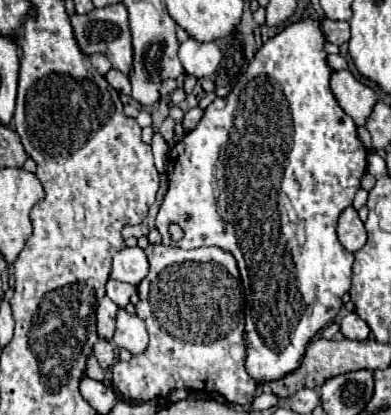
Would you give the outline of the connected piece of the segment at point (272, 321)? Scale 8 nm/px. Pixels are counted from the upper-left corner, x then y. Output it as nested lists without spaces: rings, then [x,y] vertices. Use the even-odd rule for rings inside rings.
[[[302,17],[298,23],[286,25],[278,35],[268,39],[254,55],[250,61],[246,73],[238,79],[238,83],[232,87],[230,95],[224,99],[214,99],[208,109],[204,111],[200,123],[196,125],[194,131],[188,131],[186,137],[172,147],[168,153],[168,163],[166,163],[166,175],[168,175],[168,193],[164,197],[164,203],[156,215],[156,229],[162,235],[164,245],[174,245],[180,249],[196,249],[204,245],[214,245],[220,247],[228,253],[232,253],[238,261],[240,267],[240,277],[244,283],[244,299],[246,299],[246,371],[256,383],[270,383],[284,379],[286,375],[294,373],[300,369],[304,353],[312,337],[334,323],[336,315],[342,309],[342,295],[350,289],[350,275],[352,275],[352,261],[354,255],[348,253],[336,239],[336,223],[340,213],[352,205],[352,199],[356,191],[360,189],[360,179],[366,173],[368,167],[368,151],[358,139],[356,125],[352,117],[348,117],[342,107],[338,105],[332,89],[330,89],[330,77],[334,69],[326,61],[326,51],[324,51],[326,37],[322,33],[322,27],[316,19],[312,17]],[[170,225],[178,225],[184,235],[182,239],[174,241],[170,235]]]

